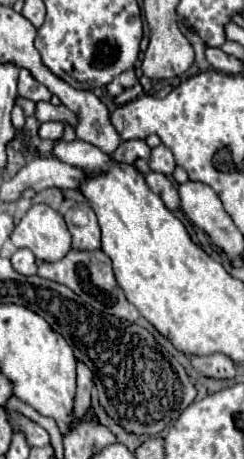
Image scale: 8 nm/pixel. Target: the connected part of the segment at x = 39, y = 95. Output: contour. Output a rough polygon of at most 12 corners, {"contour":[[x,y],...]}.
{"contour":[[27,69],[19,73],[17,91],[31,101],[49,101],[51,91]]}

